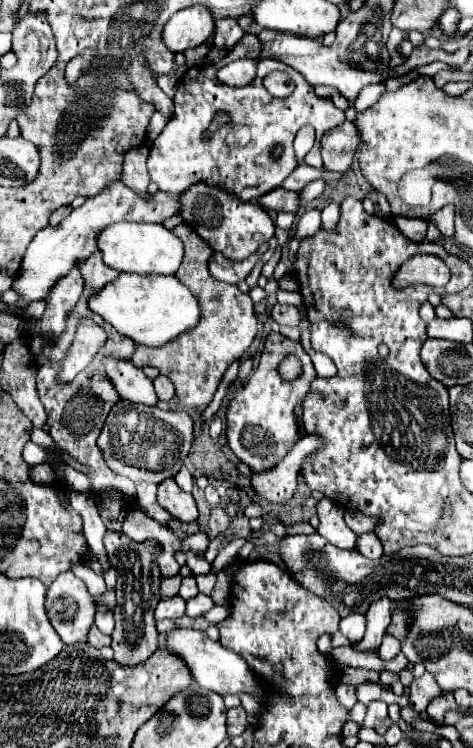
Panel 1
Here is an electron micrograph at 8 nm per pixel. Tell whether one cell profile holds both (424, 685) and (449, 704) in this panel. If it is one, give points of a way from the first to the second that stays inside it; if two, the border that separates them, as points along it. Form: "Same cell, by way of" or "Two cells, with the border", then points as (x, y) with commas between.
Two cells, with the border (426, 712), (427, 706), (435, 698), (444, 695), (445, 692)

